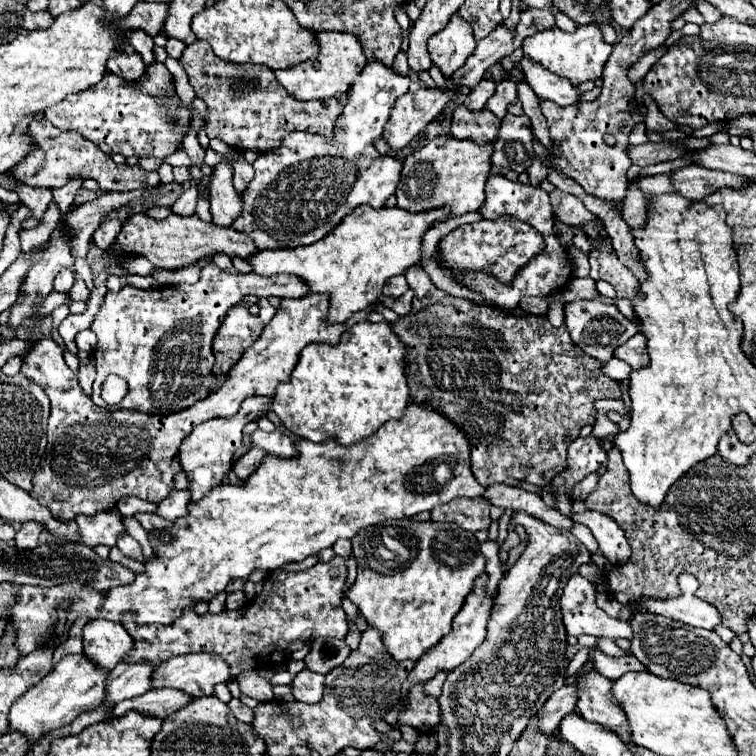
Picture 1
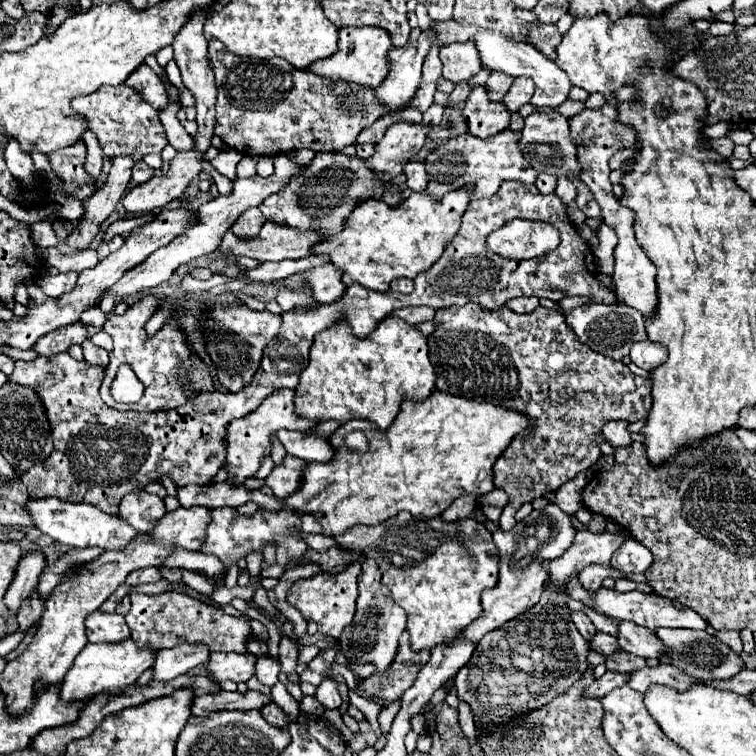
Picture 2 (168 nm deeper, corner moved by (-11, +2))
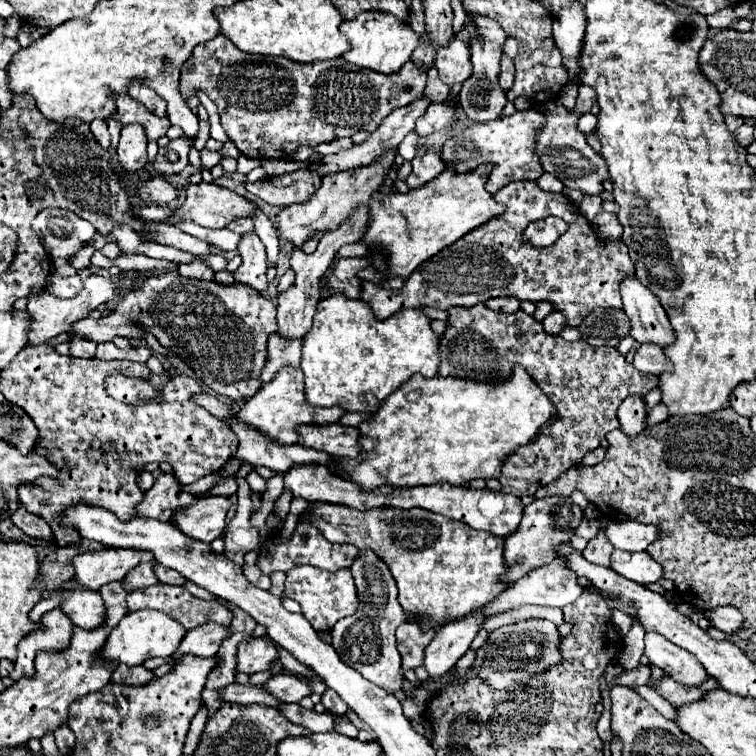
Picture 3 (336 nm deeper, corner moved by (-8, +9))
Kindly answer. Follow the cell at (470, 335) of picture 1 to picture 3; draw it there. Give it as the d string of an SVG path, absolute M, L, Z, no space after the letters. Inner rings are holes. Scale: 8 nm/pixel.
M480 304L480 306L456 308L448 312L450 312L448 330L440 338L440 360L442 360L438 370L440 376L456 376L456 378L466 378L476 382L500 382L510 378L510 370L514 368L514 364L522 364L558 410L558 416L554 416L552 422L548 422L546 434L542 434L542 438L534 440L532 444L520 446L506 460L502 474L498 478L504 494L534 496L540 486L550 484L564 470L568 470L574 464L580 464L584 454L596 450L604 440L604 436L610 430L616 430L620 426L616 418L616 410L620 402L628 398L628 394L646 396L654 386L658 386L658 378L654 374L638 372L632 364L628 364L628 360L616 348L602 346L602 352L596 352L594 346L590 346L588 342L566 342L560 336L552 338L550 334L544 334L542 324L536 322L534 316L528 316L522 310L518 310L516 314L500 314Z

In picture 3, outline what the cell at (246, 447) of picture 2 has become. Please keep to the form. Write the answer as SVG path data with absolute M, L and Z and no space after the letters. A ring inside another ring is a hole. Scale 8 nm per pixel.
M284 366L276 378L272 378L272 382L268 382L248 404L244 404L244 408L240 408L238 416L256 426L258 430L264 430L264 434L268 434L270 438L276 438L284 444L296 444L300 442L300 436L296 432L298 426L302 424L332 424L338 422L342 416L346 414L346 410L340 408L328 408L328 410L320 410L314 406L308 406L306 402L306 394L304 394L304 374L300 368L292 368L292 366Z

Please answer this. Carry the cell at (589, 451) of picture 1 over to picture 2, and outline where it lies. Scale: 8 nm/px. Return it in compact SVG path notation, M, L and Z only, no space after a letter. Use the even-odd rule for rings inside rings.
M609 421L605 427L603 427L603 437L605 441L617 449L617 447L625 447L631 443L631 435L627 431L627 421Z

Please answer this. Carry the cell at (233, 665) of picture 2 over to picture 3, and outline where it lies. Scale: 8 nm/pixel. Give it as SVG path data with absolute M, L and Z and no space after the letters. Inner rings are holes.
M268 636L244 640L238 646L238 672L256 674L270 670L278 658L280 654L276 650L276 644Z

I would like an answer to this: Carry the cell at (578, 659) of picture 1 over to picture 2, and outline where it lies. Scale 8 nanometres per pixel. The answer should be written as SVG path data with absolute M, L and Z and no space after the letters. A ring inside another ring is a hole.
M574 611L571 613L571 619L583 638L590 642L597 631L588 616L583 611Z

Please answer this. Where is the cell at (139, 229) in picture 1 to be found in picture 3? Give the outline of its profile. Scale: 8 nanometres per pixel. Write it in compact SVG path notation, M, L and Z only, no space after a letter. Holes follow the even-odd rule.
M388 152L366 168L352 168L352 170L344 170L344 172L326 174L322 178L322 186L316 190L316 194L312 196L310 202L292 204L278 214L278 238L290 242L294 248L302 248L302 244L306 240L310 240L314 232L322 234L322 232L328 232L328 230L334 230L336 226L340 226L340 222L344 222L344 218L348 218L348 214L352 214L352 210L360 202L368 202L372 192L376 192L380 188L380 184L384 182L384 178L394 162L394 154L396 152Z

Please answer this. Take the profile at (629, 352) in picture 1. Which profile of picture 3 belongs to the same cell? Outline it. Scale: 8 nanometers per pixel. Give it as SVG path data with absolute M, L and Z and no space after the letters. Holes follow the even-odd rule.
M642 344L634 356L634 366L640 372L650 372L654 376L660 376L662 372L672 370L672 364L668 362L668 358L664 356L664 350L660 350L660 346L652 346L652 344Z

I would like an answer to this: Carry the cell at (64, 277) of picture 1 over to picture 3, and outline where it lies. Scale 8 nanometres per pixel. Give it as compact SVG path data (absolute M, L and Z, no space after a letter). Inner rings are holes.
M52 274L48 278L48 288L50 294L62 296L62 298L74 298L82 290L82 280L78 276L72 278L60 278L58 274Z

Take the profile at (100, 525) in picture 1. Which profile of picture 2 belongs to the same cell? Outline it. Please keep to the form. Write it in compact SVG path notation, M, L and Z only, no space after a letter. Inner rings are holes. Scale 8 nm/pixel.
M131 493L119 503L117 517L129 523L137 533L151 531L165 515L163 499L151 493Z

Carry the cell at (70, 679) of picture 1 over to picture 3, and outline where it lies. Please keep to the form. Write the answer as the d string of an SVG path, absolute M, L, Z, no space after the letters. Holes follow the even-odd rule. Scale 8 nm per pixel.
M136 610L136 612L130 612L128 616L124 616L120 620L120 624L112 630L112 634L108 636L108 640L104 644L102 658L124 662L128 666L136 666L154 656L162 656L162 658L172 656L178 650L184 634L186 634L186 628L180 622L176 622L174 618L170 618L168 614L156 612L156 610Z

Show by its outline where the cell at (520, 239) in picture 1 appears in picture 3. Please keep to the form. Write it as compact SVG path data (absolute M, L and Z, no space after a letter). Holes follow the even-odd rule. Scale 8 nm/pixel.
M548 216L524 230L524 242L532 246L552 246L552 242L556 242L556 238L564 234L564 230L568 230L568 224L562 218Z

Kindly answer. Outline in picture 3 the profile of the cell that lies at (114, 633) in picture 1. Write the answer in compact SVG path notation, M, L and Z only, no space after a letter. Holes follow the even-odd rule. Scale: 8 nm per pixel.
M64 582L48 598L32 608L32 620L40 620L46 612L60 608L72 624L94 630L104 622L104 602L96 590L78 586L76 582Z

